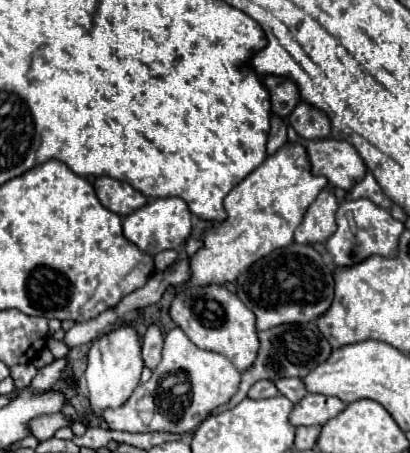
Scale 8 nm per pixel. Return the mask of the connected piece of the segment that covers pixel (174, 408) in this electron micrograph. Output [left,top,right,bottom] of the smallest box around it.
[102,327,240,437]

